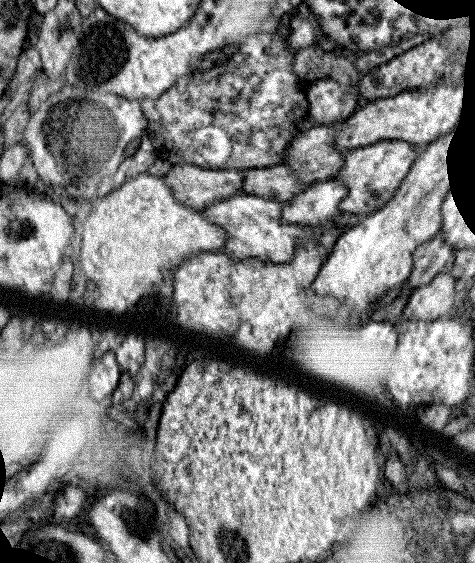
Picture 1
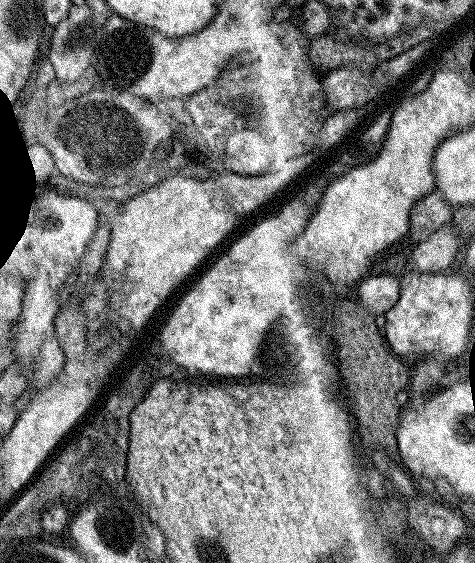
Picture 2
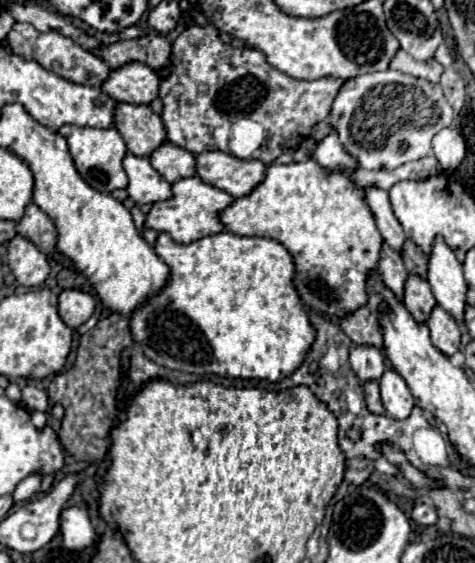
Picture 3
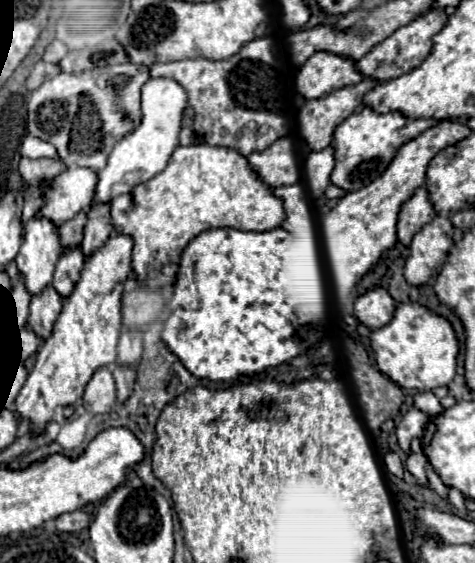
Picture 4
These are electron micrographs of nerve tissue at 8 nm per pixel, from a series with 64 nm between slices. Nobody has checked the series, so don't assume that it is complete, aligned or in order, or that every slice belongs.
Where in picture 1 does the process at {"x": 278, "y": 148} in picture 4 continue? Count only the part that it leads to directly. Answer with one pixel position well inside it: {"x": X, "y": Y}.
{"x": 194, "y": 187}

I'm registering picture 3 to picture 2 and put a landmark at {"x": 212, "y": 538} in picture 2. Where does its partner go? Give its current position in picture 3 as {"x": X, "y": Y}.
{"x": 264, "y": 544}

